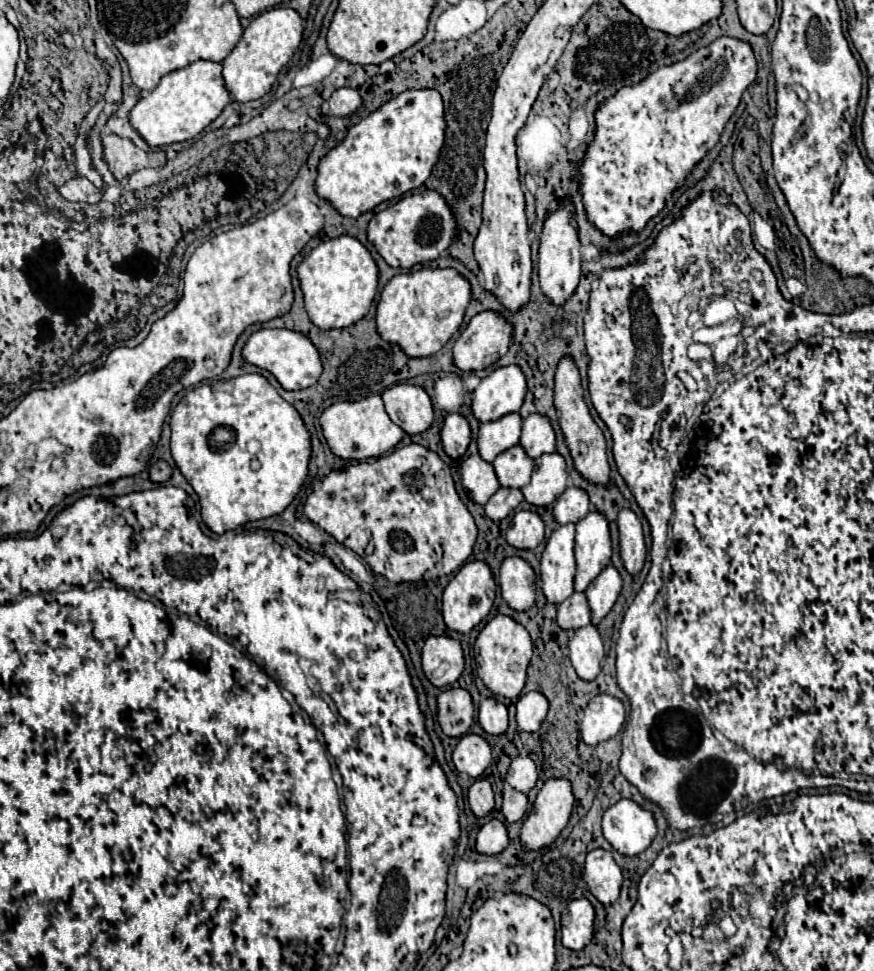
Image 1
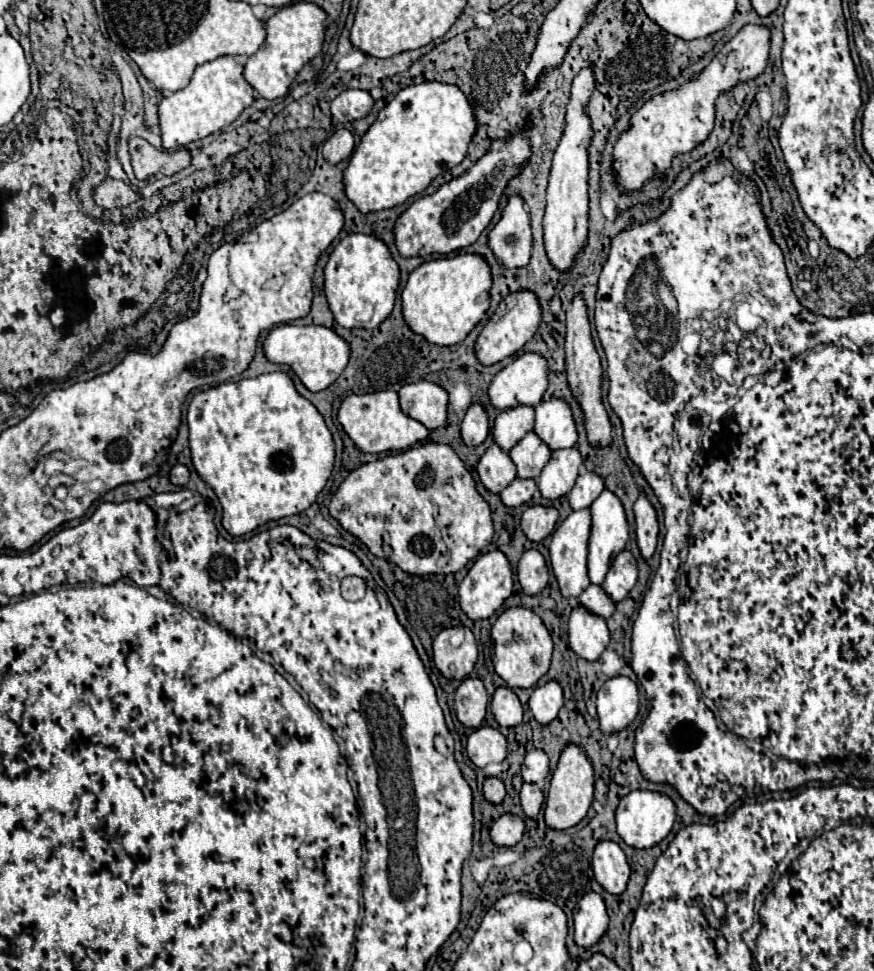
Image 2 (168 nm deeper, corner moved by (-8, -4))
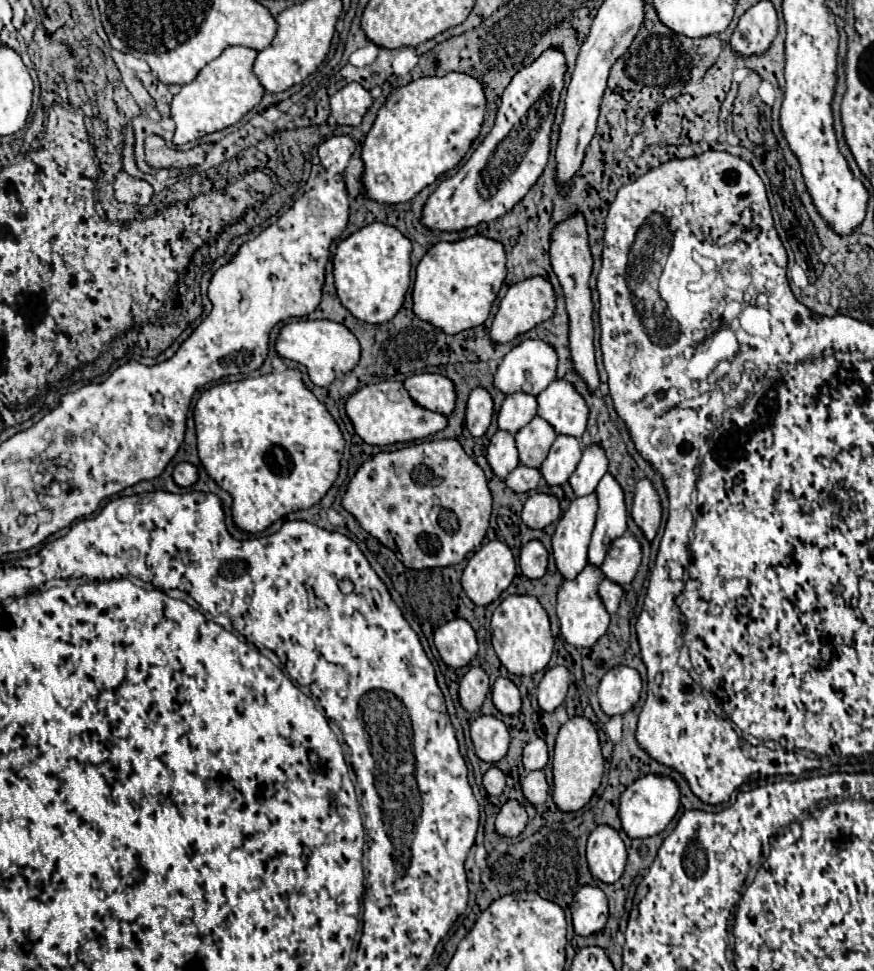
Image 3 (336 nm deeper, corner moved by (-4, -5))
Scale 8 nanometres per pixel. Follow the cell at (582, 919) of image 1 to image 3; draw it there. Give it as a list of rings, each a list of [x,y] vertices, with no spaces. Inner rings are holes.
[[[584,885],[570,905],[572,911],[572,925],[574,931],[582,937],[598,933],[608,919],[608,899],[602,889]]]

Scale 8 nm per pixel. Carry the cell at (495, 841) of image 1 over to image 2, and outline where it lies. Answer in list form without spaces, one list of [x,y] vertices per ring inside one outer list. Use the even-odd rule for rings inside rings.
[[[502,814],[492,830],[490,830],[490,836],[492,836],[492,842],[496,846],[514,846],[522,840],[522,834],[524,834],[524,820],[516,814]]]

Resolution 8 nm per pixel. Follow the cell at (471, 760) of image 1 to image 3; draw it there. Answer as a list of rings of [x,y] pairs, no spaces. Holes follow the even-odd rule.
[[[478,717],[470,725],[470,739],[476,755],[486,763],[498,763],[508,753],[510,733],[496,717]]]

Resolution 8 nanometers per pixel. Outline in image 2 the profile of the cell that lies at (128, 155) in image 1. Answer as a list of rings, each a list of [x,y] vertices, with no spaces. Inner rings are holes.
[[[138,136],[130,138],[130,156],[138,180],[146,180],[154,174],[172,176],[190,164],[190,152],[186,148],[174,152],[156,150],[152,144]]]

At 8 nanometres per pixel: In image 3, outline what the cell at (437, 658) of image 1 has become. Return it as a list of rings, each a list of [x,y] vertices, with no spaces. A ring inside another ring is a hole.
[[[454,619],[436,629],[434,645],[442,661],[452,667],[466,667],[478,653],[476,633],[466,619]]]

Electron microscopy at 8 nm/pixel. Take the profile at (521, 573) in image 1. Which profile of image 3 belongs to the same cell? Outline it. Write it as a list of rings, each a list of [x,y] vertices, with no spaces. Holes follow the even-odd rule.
[[[530,541],[520,551],[520,569],[528,579],[540,579],[546,573],[548,551],[540,541]]]

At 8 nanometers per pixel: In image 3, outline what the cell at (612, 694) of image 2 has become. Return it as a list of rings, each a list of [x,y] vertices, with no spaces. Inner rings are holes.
[[[618,665],[610,669],[598,687],[598,703],[608,717],[628,713],[640,699],[642,681],[636,669]]]

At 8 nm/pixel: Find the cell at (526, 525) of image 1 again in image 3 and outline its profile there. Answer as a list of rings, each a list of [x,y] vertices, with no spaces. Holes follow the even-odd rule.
[[[530,495],[522,509],[522,521],[530,529],[544,529],[560,517],[558,499],[552,495]]]

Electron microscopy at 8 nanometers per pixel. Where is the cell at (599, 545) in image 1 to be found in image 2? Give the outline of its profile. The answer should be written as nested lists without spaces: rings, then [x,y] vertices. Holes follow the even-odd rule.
[[[604,488],[604,492],[592,502],[592,532],[590,532],[590,546],[588,546],[588,576],[592,584],[602,584],[604,576],[614,562],[614,558],[626,548],[628,542],[628,520],[618,496]]]

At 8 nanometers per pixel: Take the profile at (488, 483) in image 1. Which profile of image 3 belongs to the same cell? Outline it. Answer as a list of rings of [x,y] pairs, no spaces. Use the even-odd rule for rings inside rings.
[[[496,431],[494,437],[490,439],[486,461],[498,479],[506,479],[506,475],[514,467],[518,467],[518,451],[516,451],[514,437],[506,431]]]

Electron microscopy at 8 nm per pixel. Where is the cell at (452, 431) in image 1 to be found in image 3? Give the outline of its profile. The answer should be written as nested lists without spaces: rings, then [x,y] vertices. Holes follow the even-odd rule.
[[[480,387],[474,389],[466,405],[466,429],[472,433],[472,437],[482,437],[488,431],[492,413],[494,413],[494,403],[488,391]]]

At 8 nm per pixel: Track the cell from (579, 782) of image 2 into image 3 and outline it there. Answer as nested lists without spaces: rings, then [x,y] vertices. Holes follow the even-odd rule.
[[[574,717],[568,719],[556,737],[556,747],[554,747],[554,757],[552,757],[552,773],[554,773],[554,805],[560,811],[578,811],[582,809],[594,791],[600,787],[600,779],[604,773],[604,759],[600,753],[600,743],[598,743],[598,733],[592,727],[592,723],[584,717]]]

